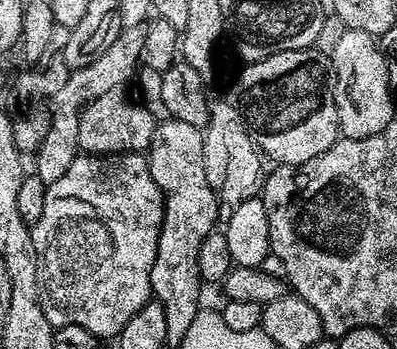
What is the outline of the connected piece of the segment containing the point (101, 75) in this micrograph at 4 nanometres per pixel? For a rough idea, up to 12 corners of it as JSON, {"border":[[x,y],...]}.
{"border":[[127,26],[49,98],[33,155],[47,187],[80,153],[80,116],[140,69],[146,26]]}

